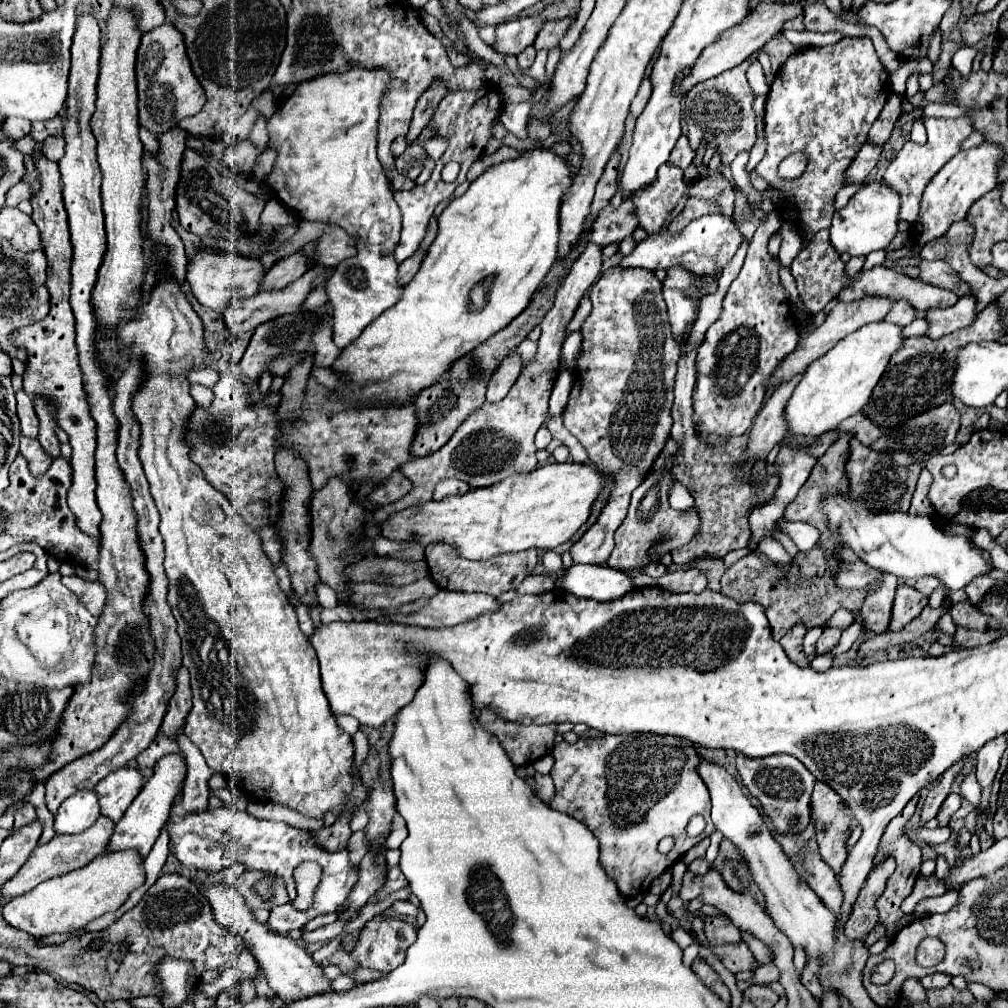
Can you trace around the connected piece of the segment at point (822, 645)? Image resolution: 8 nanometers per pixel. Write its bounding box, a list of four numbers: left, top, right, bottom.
[817,628,841,654]

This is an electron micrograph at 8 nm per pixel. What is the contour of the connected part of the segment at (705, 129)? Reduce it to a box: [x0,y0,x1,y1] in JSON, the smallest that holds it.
[685,54,757,164]

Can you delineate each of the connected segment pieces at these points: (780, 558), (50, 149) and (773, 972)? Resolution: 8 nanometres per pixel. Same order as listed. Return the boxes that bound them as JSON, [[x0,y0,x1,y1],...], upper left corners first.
[[757,537,792,565],[41,136,65,162],[755,964,781,984]]

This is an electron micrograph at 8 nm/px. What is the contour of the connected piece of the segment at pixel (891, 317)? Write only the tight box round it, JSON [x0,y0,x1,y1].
[885,302,915,326]

